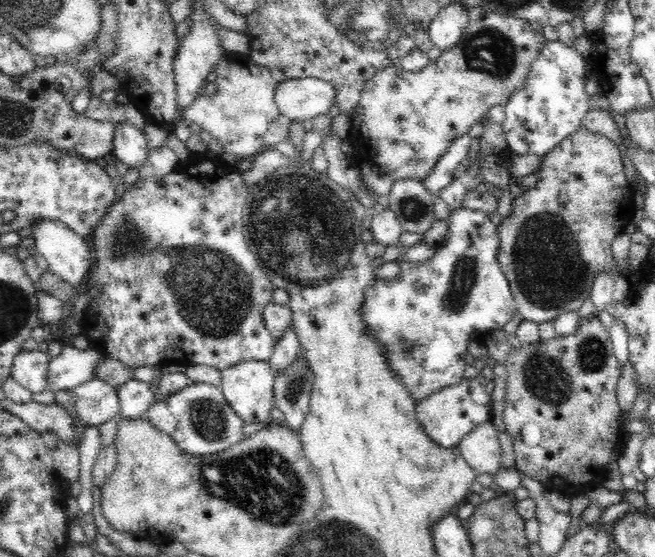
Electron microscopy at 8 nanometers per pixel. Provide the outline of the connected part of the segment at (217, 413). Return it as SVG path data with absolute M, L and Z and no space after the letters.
M205 382L190 383L181 391L169 394L165 399L156 399L146 412L146 418L152 426L159 432L171 436L177 446L193 456L206 456L209 454L220 453L243 440L242 427L245 422L234 412L228 404L221 388L216 388Z

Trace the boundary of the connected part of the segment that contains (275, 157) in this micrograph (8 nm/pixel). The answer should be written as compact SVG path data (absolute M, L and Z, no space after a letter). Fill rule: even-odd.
M266 148L256 155L250 168L243 172L243 183L252 188L254 184L258 184L274 170L294 163L298 163L298 161L286 157L275 148Z

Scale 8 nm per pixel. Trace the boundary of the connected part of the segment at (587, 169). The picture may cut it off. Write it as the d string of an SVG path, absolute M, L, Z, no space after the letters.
M582 125L548 154L544 154L539 168L534 172L536 185L512 198L511 213L494 227L494 234L500 238L498 265L508 279L517 312L523 320L540 324L552 322L560 314L578 311L584 300L590 298L598 273L610 271L614 273L614 278L620 276L610 247L616 236L621 235L631 222L635 210L634 182L626 176L625 164L615 142Z

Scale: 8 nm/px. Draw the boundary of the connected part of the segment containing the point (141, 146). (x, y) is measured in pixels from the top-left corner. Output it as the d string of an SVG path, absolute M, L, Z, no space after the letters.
M118 122L112 140L112 157L124 162L128 168L140 168L146 164L150 149L146 145L144 131L129 122Z

